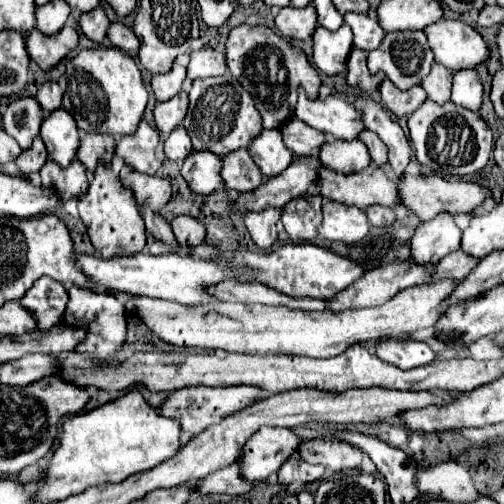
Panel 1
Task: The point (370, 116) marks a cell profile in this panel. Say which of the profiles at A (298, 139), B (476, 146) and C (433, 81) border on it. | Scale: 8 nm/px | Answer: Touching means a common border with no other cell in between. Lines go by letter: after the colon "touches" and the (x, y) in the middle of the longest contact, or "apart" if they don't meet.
A: apart
B: touches (410, 144)
C: apart

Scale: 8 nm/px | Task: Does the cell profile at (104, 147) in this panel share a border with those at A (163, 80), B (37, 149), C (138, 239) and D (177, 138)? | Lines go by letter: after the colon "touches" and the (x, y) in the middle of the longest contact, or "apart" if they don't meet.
A: apart
B: apart
C: touches (97, 166)
D: apart

